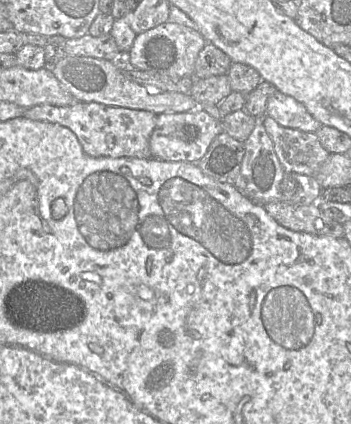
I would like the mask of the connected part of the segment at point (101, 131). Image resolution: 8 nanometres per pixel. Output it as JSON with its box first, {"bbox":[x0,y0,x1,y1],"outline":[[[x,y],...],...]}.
{"bbox":[23,101,157,157],"outline":[[[78,101],[70,106],[36,105],[26,109],[23,117],[67,127],[76,135],[83,151],[90,157],[152,157],[149,140],[157,115],[151,111]]]}

